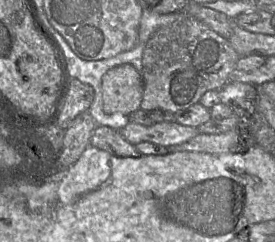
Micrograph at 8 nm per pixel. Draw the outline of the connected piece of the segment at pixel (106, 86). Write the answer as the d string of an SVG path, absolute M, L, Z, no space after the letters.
M129 63L115 66L102 76L103 111L129 116L140 108L143 92L141 73Z

